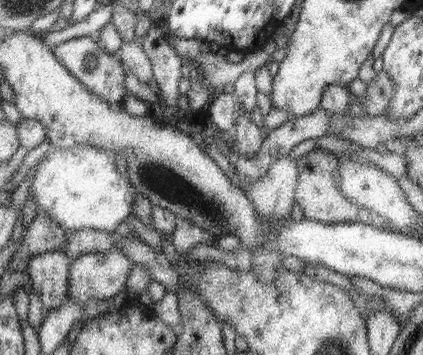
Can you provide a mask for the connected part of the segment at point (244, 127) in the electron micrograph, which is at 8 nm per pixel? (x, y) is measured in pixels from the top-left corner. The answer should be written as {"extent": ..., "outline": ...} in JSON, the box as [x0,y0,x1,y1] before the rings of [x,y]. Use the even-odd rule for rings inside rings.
{"extent":[233,107,267,157],"outline":[[[239,107],[238,119],[233,130],[236,141],[238,141],[237,152],[244,157],[256,157],[267,138],[264,130],[250,119],[250,114],[250,111],[242,111],[242,107]]]}

